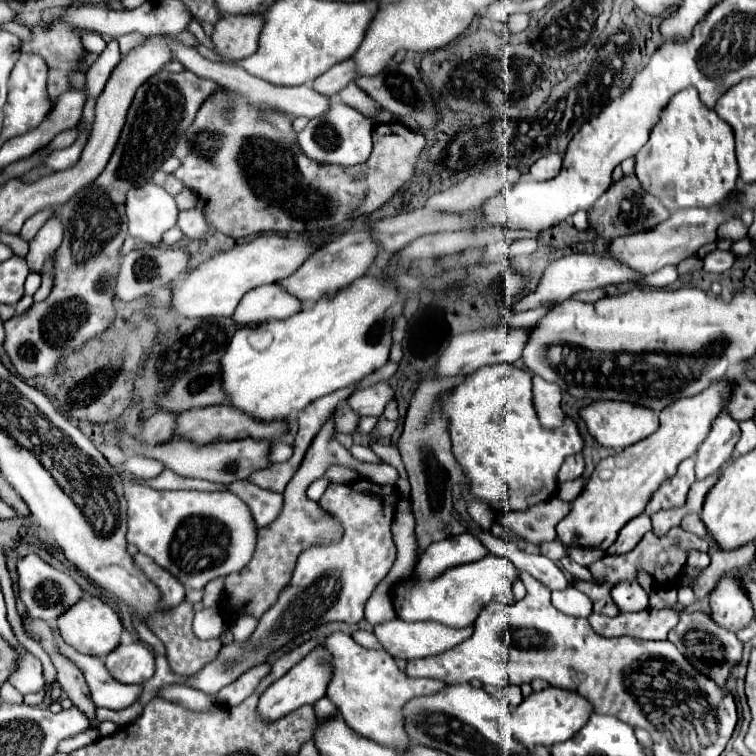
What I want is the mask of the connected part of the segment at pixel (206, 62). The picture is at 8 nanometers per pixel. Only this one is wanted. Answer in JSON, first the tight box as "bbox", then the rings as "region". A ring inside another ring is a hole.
{"bbox":[172,43,330,117],"region":[[[172,43],[172,53],[174,57],[192,73],[196,73],[198,77],[204,77],[204,79],[212,79],[214,83],[218,83],[220,87],[228,87],[228,89],[236,89],[240,91],[244,97],[248,97],[252,103],[258,103],[258,105],[264,105],[264,107],[278,107],[286,113],[294,113],[294,117],[298,115],[304,115],[304,117],[318,117],[322,113],[328,111],[328,103],[330,103],[330,97],[324,97],[320,93],[316,93],[314,89],[306,87],[306,85],[300,85],[300,87],[280,87],[280,85],[272,85],[272,83],[266,83],[250,73],[246,73],[244,69],[240,67],[230,67],[226,63],[214,63],[206,57],[202,57],[196,49],[188,49],[186,45],[176,45]]]}

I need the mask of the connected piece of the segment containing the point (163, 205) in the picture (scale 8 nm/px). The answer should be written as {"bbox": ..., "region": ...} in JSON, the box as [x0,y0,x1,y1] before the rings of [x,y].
{"bbox":[126,181,178,245],"region":[[[146,181],[126,193],[126,217],[132,237],[158,245],[162,233],[176,225],[178,207],[166,189],[154,181]]]}

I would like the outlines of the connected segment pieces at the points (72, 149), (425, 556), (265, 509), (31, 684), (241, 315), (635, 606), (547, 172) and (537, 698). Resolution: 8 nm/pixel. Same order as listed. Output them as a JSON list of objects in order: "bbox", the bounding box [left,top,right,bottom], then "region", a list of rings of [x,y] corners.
[{"bbox":[42,131,90,171],"region":[[[78,131],[78,139],[74,141],[74,145],[66,147],[66,149],[48,151],[48,155],[44,157],[42,165],[48,167],[50,171],[64,171],[64,169],[68,169],[70,165],[74,165],[80,159],[80,153],[82,153],[88,137],[90,135],[86,131]]]},{"bbox":[414,533,488,579],"region":[[[470,533],[448,537],[444,541],[432,543],[420,555],[414,577],[434,579],[440,573],[444,573],[448,567],[456,567],[462,563],[474,563],[486,555],[488,555],[488,549]]]},{"bbox":[230,481,284,529],"region":[[[236,481],[230,485],[230,491],[242,497],[244,503],[250,507],[252,519],[258,529],[268,527],[280,515],[282,505],[284,505],[282,495],[274,491],[266,491],[250,481]]]},{"bbox":[10,647,46,695],"region":[[[16,647],[16,653],[20,655],[18,659],[18,669],[10,675],[10,683],[22,693],[22,695],[28,695],[28,693],[38,693],[46,683],[44,683],[44,675],[42,675],[42,665],[40,661],[28,653],[26,649],[22,647]]]},{"bbox":[232,285,302,325],"region":[[[262,285],[248,291],[232,319],[240,325],[264,323],[270,319],[288,319],[302,309],[302,301],[292,297],[282,285]]]},{"bbox":[612,581,648,611],"region":[[[622,581],[612,589],[612,597],[616,597],[616,605],[620,605],[622,611],[642,611],[648,609],[648,595],[636,581]]]},{"bbox":[530,153,562,181],"region":[[[562,153],[544,155],[530,167],[530,177],[536,181],[548,181],[560,173],[560,167],[562,167]]]},{"bbox":[512,687,592,747],"region":[[[546,687],[542,691],[534,691],[528,695],[514,711],[512,725],[516,725],[516,737],[524,747],[536,747],[536,745],[554,745],[560,741],[566,741],[574,737],[590,719],[592,705],[586,697],[582,697],[578,691],[568,691],[560,687]]]}]

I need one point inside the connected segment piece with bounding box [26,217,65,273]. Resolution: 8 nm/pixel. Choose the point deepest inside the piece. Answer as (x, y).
(48, 240)

